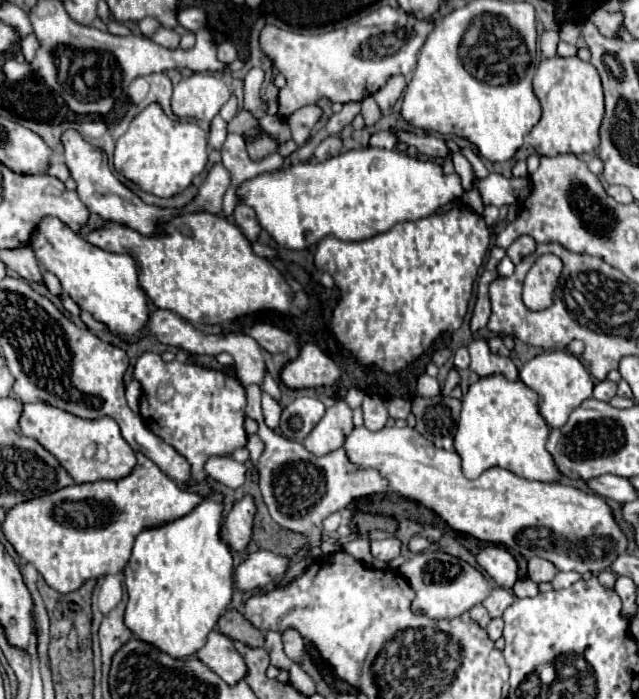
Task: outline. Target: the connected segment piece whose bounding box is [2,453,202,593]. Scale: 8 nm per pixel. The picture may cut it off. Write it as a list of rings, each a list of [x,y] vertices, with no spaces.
[[[136,453],[138,463],[134,471],[118,481],[94,481],[94,483],[76,483],[54,491],[50,495],[20,503],[18,507],[6,513],[6,521],[2,523],[2,531],[8,541],[14,545],[16,553],[32,563],[44,577],[44,581],[56,589],[58,593],[72,593],[82,587],[88,579],[98,579],[106,575],[120,575],[130,559],[130,549],[138,533],[152,527],[162,527],[166,523],[176,521],[178,517],[188,515],[196,505],[202,503],[202,497],[190,491],[180,489],[170,477],[166,477],[154,461],[146,455]]]

